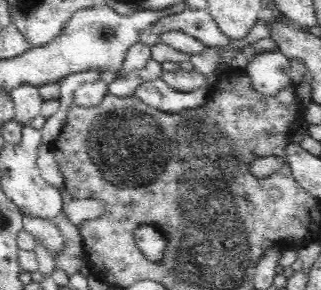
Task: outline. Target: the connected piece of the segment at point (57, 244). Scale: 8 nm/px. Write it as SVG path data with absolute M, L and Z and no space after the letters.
M22 214L22 226L30 231L38 244L42 244L54 260L64 251L65 239L57 225L50 220L44 220Z

